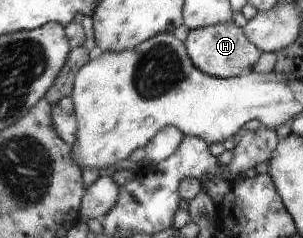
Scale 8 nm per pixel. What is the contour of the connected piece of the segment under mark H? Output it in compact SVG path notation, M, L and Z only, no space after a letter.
M235 21L190 30L184 45L188 47L188 57L191 57L195 66L205 74L219 78L246 75L247 71L253 71L254 65L263 53L252 41L248 41L242 27Z

